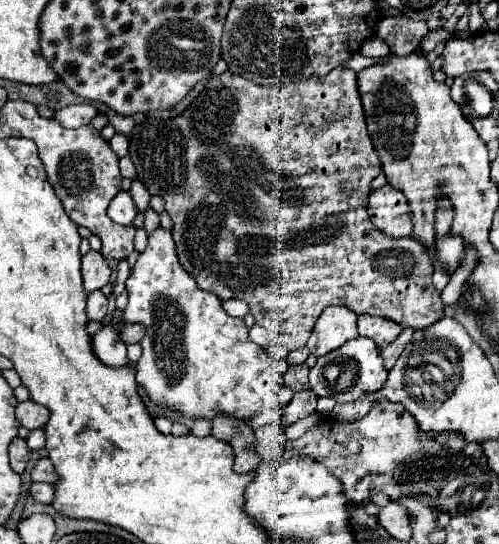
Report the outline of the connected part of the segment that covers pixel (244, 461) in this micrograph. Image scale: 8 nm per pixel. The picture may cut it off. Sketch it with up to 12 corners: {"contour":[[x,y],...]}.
{"contour":[[227,413],[213,421],[211,435],[235,451],[237,473],[261,463],[253,429]]}

